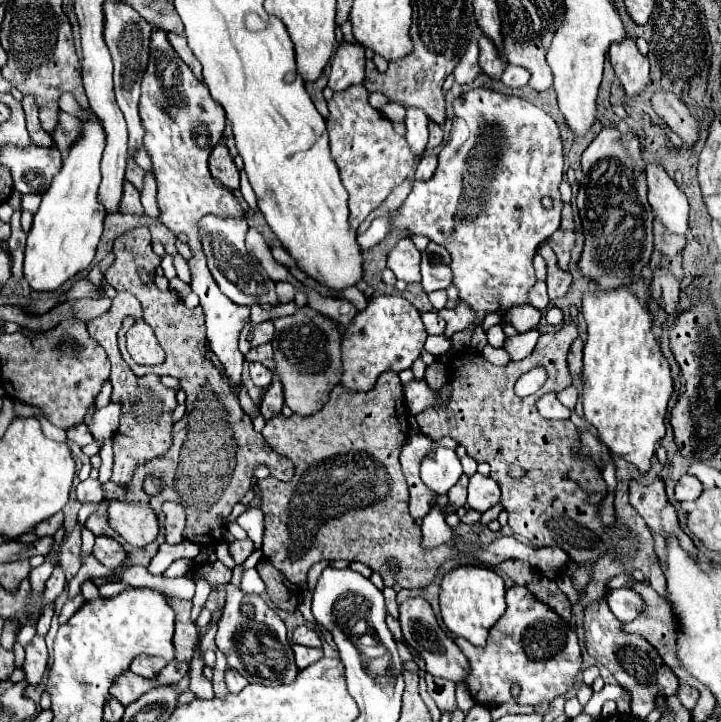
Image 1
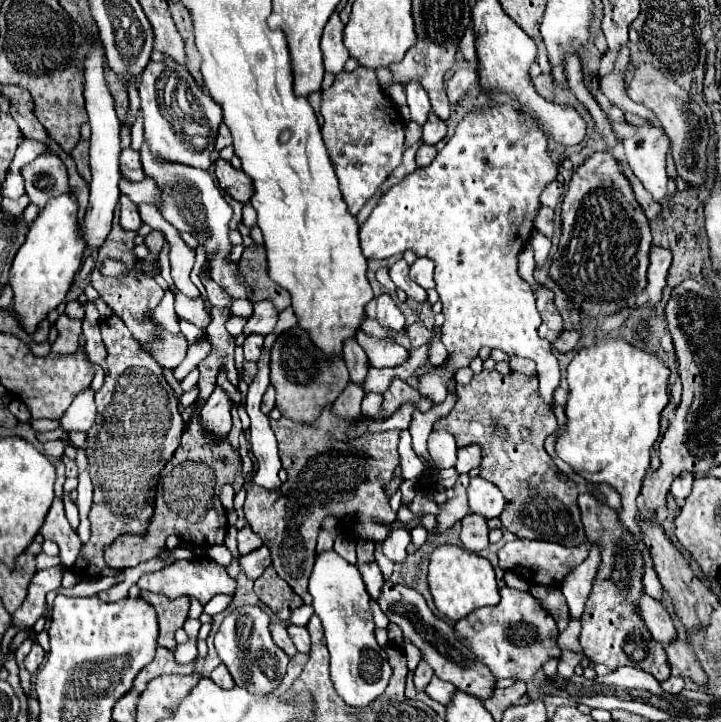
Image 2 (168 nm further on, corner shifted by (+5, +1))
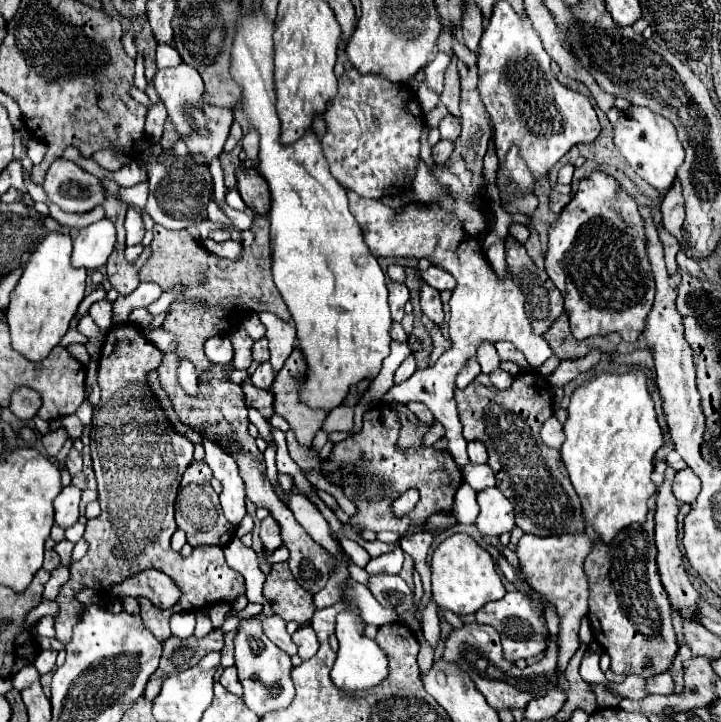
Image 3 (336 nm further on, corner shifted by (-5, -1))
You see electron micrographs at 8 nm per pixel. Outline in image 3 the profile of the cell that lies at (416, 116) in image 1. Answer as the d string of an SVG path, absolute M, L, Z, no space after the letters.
M440 51L440 53L436 53L436 55L432 57L432 61L426 65L428 83L430 83L430 87L432 87L434 91L438 91L438 93L442 93L442 87L444 87L444 71L446 71L448 63L452 61L452 57L454 57L452 51L450 51L450 53Z

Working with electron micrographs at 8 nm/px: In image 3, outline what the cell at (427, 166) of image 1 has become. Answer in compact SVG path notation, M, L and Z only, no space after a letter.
M440 139L434 147L432 147L432 157L436 163L446 163L450 159L450 153L454 151L454 143L452 141L446 141L446 139Z

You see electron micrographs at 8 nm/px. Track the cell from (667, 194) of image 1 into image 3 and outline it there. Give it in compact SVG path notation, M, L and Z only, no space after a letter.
M630 105L626 111L620 113L618 121L614 123L614 145L618 147L626 163L654 189L670 187L676 179L678 167L684 163L684 147L678 141L676 127L648 107Z

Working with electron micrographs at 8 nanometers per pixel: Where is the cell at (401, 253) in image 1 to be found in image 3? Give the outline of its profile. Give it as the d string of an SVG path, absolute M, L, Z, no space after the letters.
M426 283L420 289L420 305L422 305L422 311L428 315L428 319L434 321L434 325L440 327L444 323L440 293L436 289L432 289L430 285L426 285Z

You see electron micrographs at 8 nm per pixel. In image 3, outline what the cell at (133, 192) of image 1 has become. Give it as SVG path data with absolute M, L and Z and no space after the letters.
M128 209L124 227L126 227L126 245L140 245L146 231L142 223L142 215L138 215L134 209Z

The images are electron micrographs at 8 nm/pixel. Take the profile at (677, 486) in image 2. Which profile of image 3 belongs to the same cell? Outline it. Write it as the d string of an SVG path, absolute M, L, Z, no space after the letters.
M688 467L682 471L676 471L676 477L672 481L672 493L682 503L694 503L700 493L700 479L696 473L692 473Z

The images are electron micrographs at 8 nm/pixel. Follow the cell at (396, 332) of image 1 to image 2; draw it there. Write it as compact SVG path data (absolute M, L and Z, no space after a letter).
M382 293L378 299L378 307L376 307L376 321L388 329L388 331L398 331L398 333L406 333L406 317L404 313L398 309L398 305L394 303L394 299L388 293Z

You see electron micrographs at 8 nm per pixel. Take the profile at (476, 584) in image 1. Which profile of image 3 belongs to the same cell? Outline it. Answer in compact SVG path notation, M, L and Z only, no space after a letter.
M454 533L448 539L444 539L432 553L430 569L432 569L432 599L440 607L450 609L456 615L476 613L480 607L484 607L484 603L498 601L506 593L490 553L482 549L466 533Z

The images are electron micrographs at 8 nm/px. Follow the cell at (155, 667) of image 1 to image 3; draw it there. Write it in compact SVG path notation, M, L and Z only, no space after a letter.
M212 629L204 637L194 637L194 635L188 639L180 639L174 635L168 637L162 645L164 653L160 659L160 667L152 673L152 679L148 681L144 697L152 701L160 693L160 687L168 675L176 675L180 671L194 667L210 651L220 651L224 645L222 637L224 637L222 629Z

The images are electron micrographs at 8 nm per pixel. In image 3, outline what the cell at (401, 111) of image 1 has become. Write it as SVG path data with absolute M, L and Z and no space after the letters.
M418 71L418 73L416 73L416 81L418 81L416 98L422 103L424 113L428 113L430 109L434 109L434 107L440 103L440 95L434 93L434 91L428 87L428 83L426 83L426 79L424 79L424 71Z

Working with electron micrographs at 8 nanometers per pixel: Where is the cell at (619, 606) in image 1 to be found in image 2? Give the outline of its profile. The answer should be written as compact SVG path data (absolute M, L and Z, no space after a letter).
M642 595L636 603L636 613L642 617L646 627L650 629L652 637L660 643L670 643L676 637L676 629L668 611L650 595Z

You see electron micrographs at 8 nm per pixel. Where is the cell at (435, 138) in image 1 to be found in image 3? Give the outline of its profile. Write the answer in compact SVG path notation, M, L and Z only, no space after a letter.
M446 115L442 121L440 121L440 133L442 133L442 139L450 139L450 141L456 141L458 135L460 135L460 119L456 119L454 115Z

